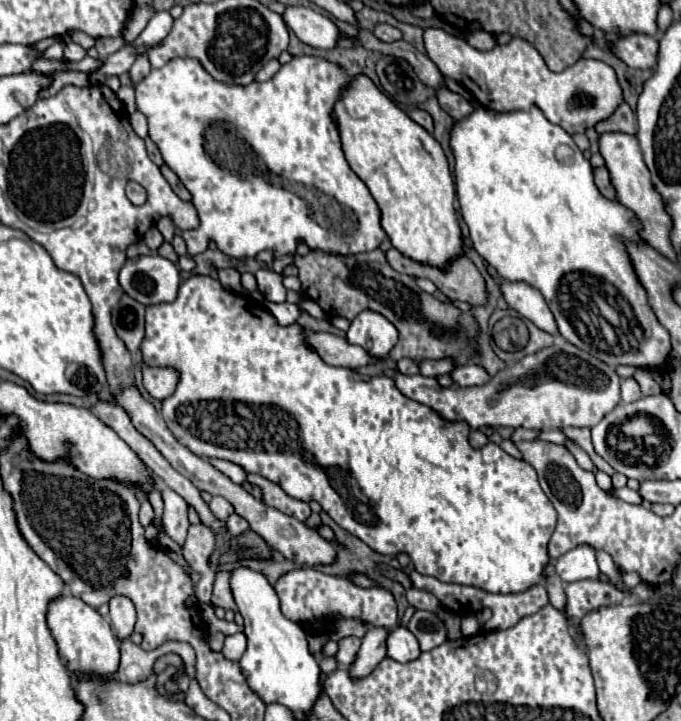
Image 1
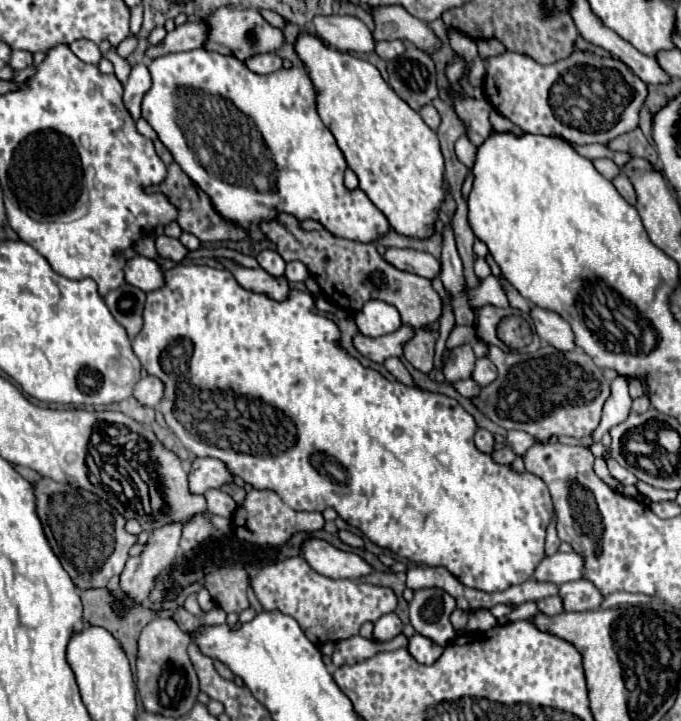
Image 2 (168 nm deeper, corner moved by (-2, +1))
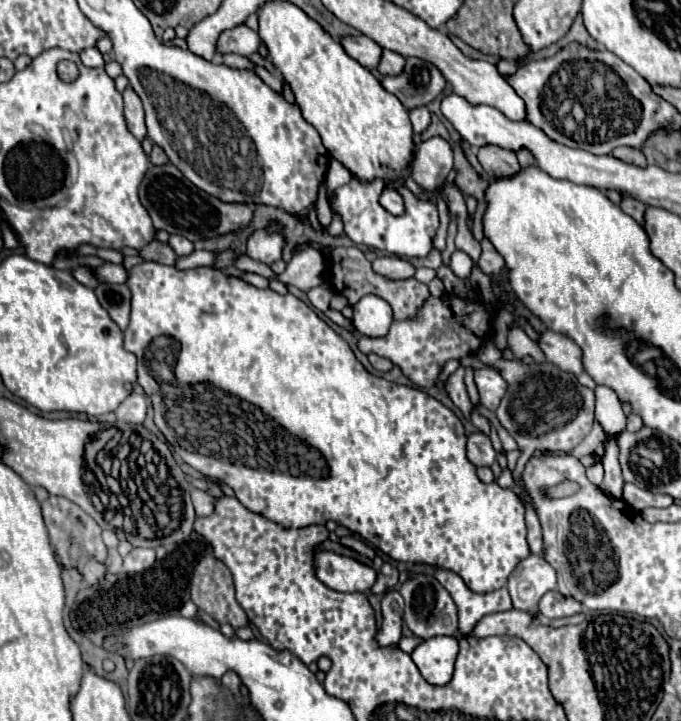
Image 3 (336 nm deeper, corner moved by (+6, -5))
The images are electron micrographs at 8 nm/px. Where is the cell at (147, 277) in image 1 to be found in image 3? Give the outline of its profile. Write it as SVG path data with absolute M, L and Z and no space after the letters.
M106 262L102 268L96 268L96 274L102 282L112 282L112 284L126 284L128 280L128 270L122 264Z

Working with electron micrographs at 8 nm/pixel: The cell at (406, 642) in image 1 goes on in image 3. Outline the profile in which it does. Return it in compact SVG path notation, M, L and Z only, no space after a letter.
M452 636L428 638L420 642L410 654L420 674L434 686L450 682L454 672L454 658L458 654L458 642Z

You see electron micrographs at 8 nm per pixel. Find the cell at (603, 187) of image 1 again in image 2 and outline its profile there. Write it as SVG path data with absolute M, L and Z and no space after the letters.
M618 174L614 180L612 180L612 184L616 186L616 190L618 190L618 194L628 202L628 204L632 204L632 206L636 206L636 190L634 190L634 186L632 186L632 182L624 176L624 174Z

